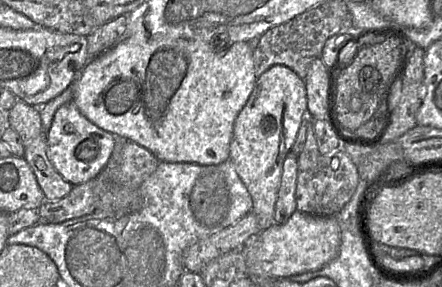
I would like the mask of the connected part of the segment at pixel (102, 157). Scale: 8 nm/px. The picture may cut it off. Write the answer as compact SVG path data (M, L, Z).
M70 101L62 104L55 112L46 140L50 162L66 181L75 186L95 178L101 172L111 157L118 138L88 120Z

